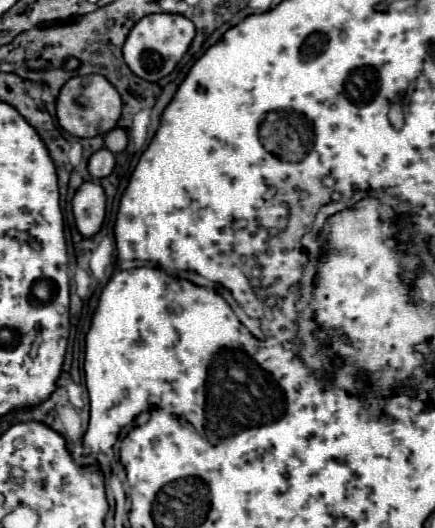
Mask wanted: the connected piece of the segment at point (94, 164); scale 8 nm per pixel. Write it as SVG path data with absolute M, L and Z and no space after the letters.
M100 149L96 151L90 159L88 159L88 171L92 177L108 177L114 169L114 153L108 149Z

